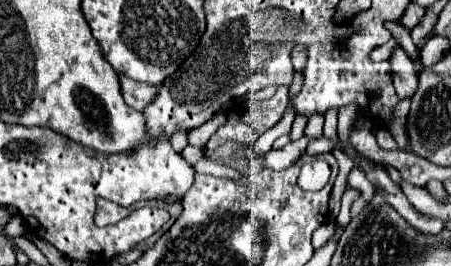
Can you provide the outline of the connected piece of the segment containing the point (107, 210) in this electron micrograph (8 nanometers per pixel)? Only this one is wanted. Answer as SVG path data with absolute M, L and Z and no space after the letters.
M99 198L97 200L97 212L95 212L95 224L101 224L101 226L115 224L117 220L125 218L133 210L133 206L121 207L113 204L113 202L109 202L109 200L105 200L105 198Z

